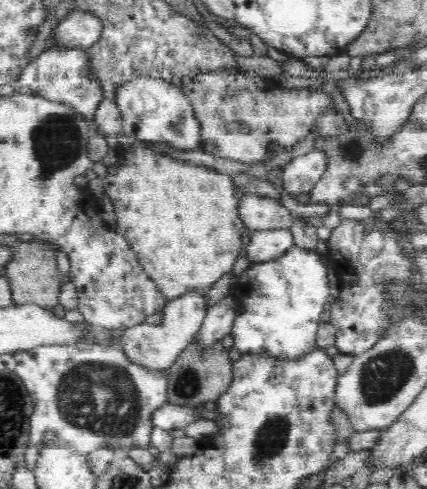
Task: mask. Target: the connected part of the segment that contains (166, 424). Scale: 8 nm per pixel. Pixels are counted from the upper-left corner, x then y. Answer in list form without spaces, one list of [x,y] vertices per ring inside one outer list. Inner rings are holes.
[[[167,403],[155,410],[152,414],[152,426],[164,430],[182,429],[190,422],[202,419],[200,411],[203,407],[181,406],[178,404]]]

